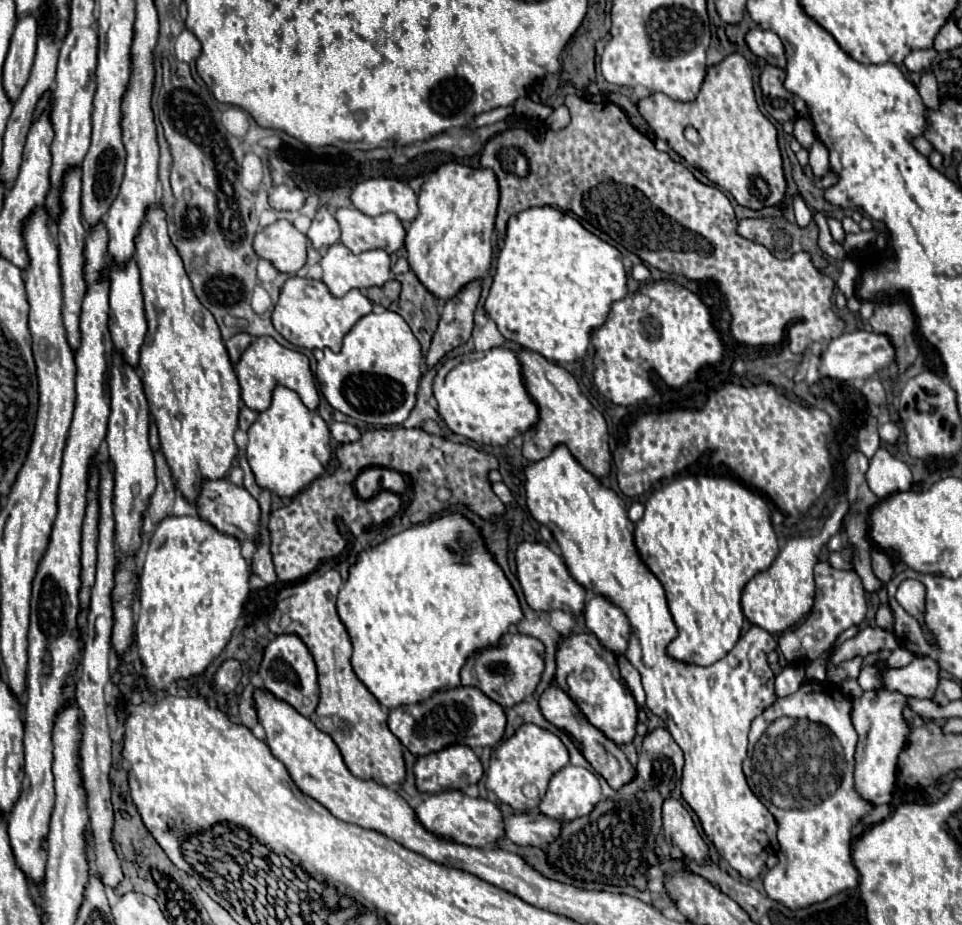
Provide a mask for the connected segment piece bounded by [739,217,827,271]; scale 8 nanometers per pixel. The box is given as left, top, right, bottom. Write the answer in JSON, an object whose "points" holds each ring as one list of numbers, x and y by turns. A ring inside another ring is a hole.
{"points":[[773,217,773,219,741,219,739,221,739,235,761,243,767,247,775,257,787,259,795,255,797,251,807,251,811,255,811,261,815,263,817,269,825,269,827,261,817,245,817,225,811,221,809,227,801,229,793,223,787,223,785,219],[803,239,803,241,801,241]]}

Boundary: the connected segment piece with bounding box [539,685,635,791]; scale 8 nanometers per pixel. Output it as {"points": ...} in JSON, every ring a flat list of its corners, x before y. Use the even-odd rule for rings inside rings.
{"points":[[551,685,551,687,547,687,547,691,541,695,539,707,541,707,541,713,545,715,545,719,547,719,549,723,553,723,555,727,559,727,559,729,563,729,565,733,569,733,569,737,575,741,577,749,585,755,585,759,593,765,593,769,595,769,599,775,603,775,603,779,605,779,615,791,617,791,619,787,631,783,631,779,635,779,635,767,629,763,629,759,625,757,625,753,621,751,621,747,615,745,609,737,605,737,597,727,593,727,593,725,585,719,583,711,577,707,577,703,575,703,567,693,563,693,559,687,553,687,553,685]]}

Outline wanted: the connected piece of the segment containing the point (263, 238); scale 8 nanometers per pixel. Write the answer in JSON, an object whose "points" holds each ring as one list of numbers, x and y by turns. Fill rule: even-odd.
{"points":[[287,219,261,229,255,235,255,251,259,257,271,261,281,273,297,273,307,261,307,237]]}

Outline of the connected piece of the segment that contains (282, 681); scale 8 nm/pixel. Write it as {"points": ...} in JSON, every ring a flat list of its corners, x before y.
{"points":[[277,635,263,651,263,659,259,665,259,675,263,679,263,687,273,693,277,699,289,703,297,713,311,717,317,699,319,699,319,687,317,687,317,671,311,653,307,651,305,643,297,635]]}

